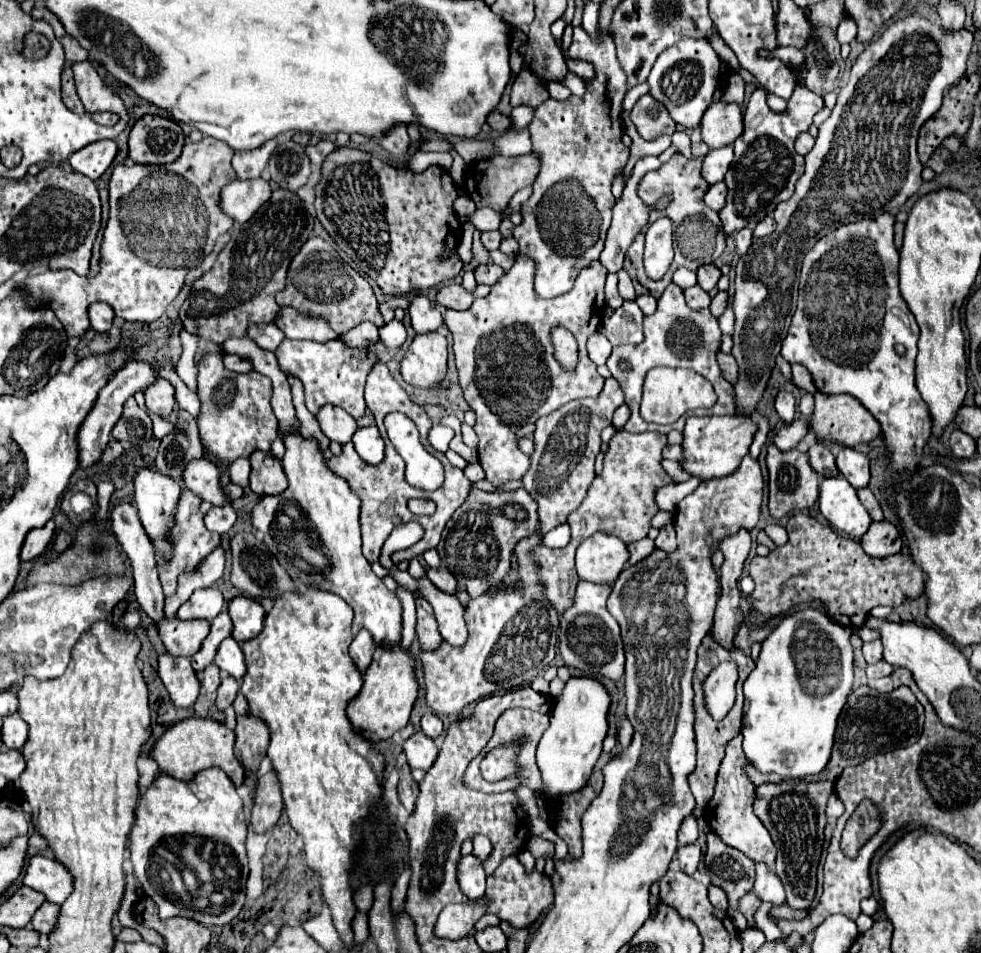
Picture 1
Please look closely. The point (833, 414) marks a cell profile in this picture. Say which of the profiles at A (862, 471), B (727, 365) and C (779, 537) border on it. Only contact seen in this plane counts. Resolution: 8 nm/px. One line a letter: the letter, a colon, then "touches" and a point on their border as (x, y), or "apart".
A: touches (847, 447)
B: apart
C: apart

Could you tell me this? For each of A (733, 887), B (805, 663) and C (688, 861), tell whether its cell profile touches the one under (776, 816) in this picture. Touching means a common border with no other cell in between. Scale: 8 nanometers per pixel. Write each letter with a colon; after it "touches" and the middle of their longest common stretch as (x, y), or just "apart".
A: apart
B: touches (793, 779)
C: apart

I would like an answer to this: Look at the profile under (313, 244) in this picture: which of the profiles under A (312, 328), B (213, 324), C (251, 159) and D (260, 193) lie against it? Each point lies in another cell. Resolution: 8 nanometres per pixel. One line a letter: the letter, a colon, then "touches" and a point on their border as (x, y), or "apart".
A: touches (313, 315)
B: touches (288, 270)
C: apart
D: apart

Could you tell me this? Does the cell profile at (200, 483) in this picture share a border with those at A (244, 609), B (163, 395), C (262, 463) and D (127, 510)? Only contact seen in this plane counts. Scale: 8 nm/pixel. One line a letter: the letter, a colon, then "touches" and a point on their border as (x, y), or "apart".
A: apart
B: apart
C: apart
D: apart

